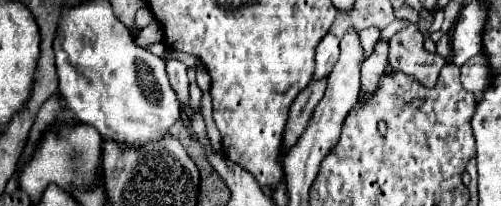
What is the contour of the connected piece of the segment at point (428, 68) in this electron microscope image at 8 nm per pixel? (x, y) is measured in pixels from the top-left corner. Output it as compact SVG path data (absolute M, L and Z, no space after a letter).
M407 25L389 41L389 65L413 77L423 87L433 88L445 59L423 49L423 35L417 25Z

